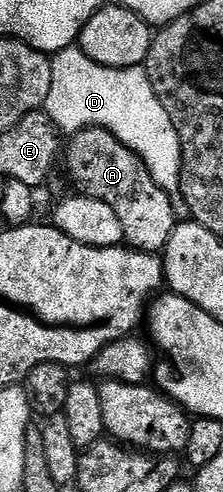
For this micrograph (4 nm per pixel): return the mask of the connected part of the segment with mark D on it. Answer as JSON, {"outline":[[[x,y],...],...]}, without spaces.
{"outline":[[[76,45],[55,54],[53,67],[53,87],[44,111],[62,132],[73,135],[80,130],[100,128],[115,133],[128,148],[142,158],[160,188],[167,191],[174,191],[177,185],[179,188],[184,177],[184,141],[183,138],[182,141],[178,138],[178,133],[174,130],[175,118],[171,110],[162,106],[163,98],[155,82],[149,76],[146,78],[141,68],[104,67],[90,59]]]}

